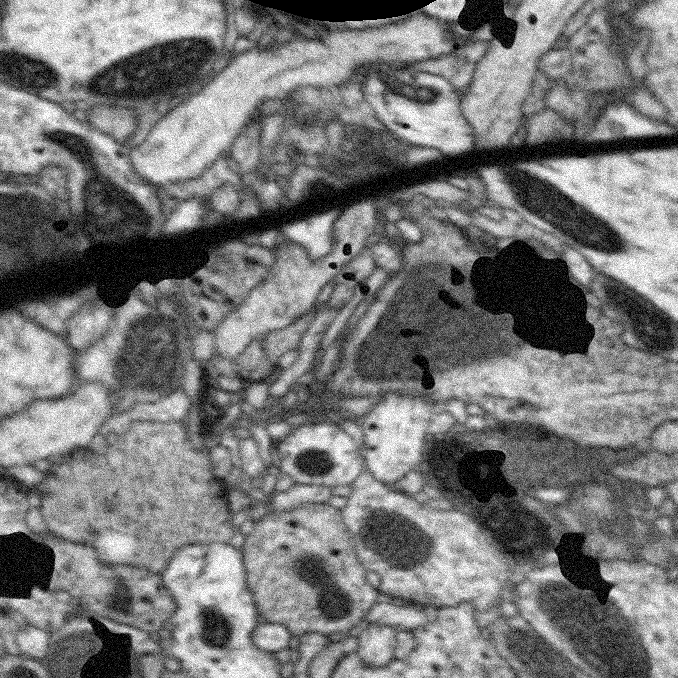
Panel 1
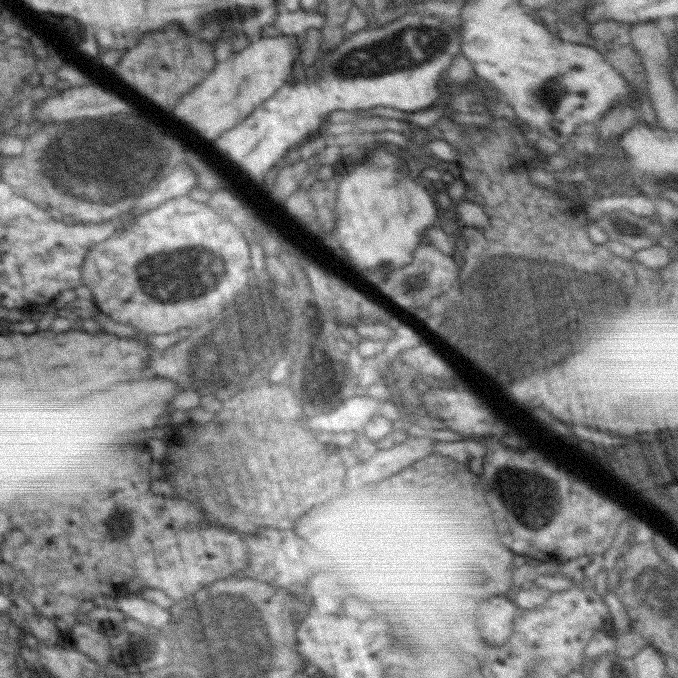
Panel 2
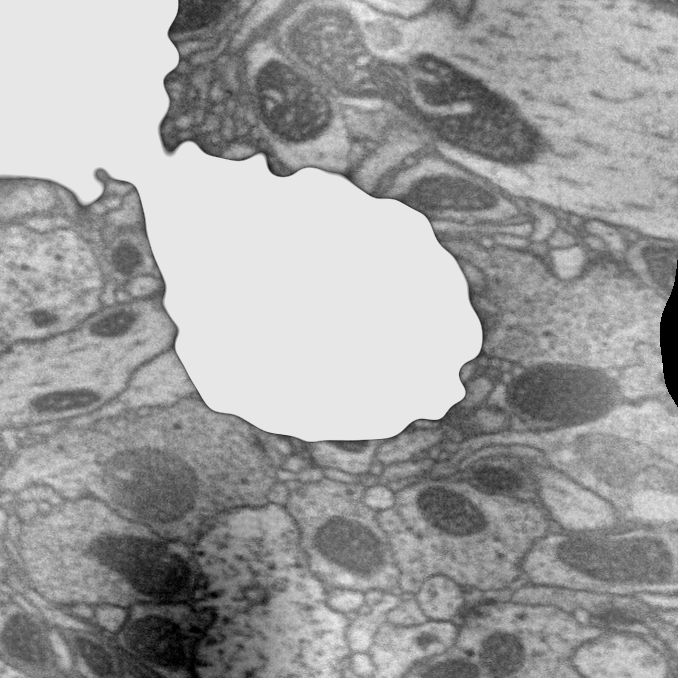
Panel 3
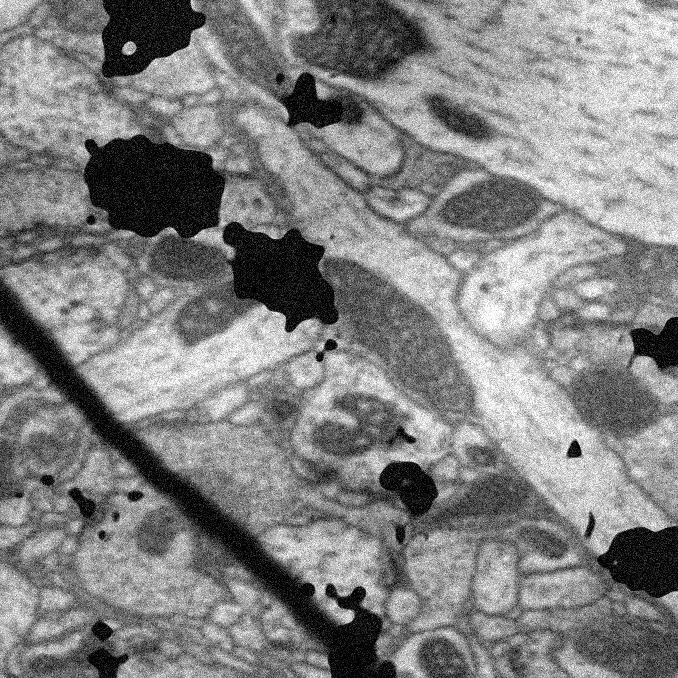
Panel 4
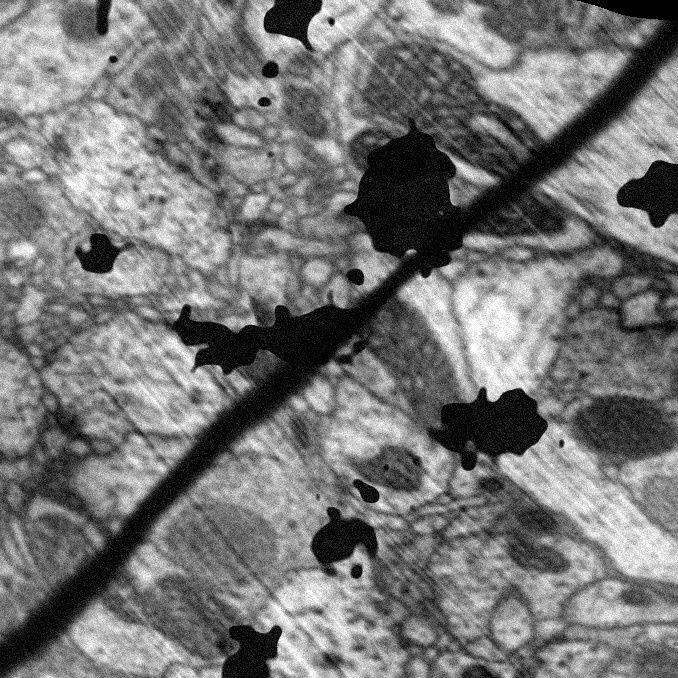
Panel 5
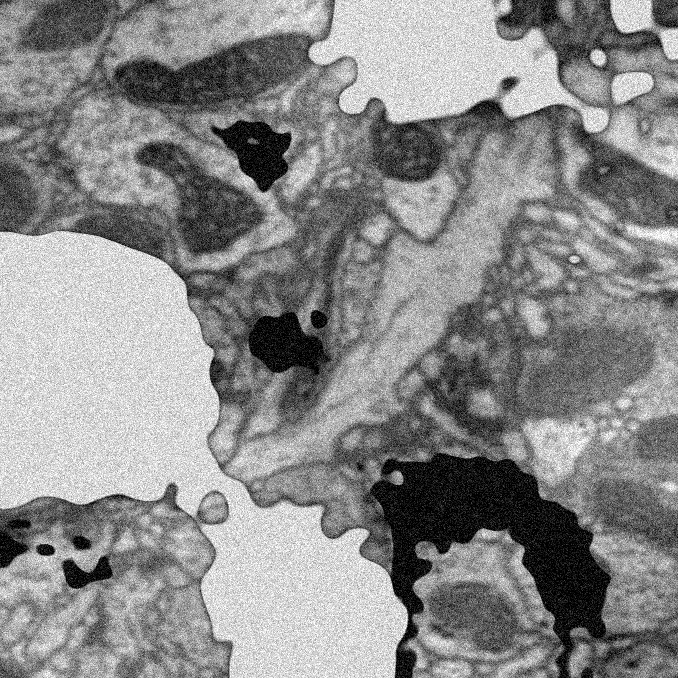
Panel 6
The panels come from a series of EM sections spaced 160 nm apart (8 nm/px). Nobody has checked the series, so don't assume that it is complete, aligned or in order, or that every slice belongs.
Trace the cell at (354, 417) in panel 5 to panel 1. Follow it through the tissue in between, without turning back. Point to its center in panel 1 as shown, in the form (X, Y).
(316, 454)

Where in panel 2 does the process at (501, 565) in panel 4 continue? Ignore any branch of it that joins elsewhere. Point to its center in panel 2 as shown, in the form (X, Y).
(495, 618)

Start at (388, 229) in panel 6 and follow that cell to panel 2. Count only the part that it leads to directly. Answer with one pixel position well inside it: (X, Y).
(397, 68)

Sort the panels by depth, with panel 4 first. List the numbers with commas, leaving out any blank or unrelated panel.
4, 5, 3, 6, 1, 2

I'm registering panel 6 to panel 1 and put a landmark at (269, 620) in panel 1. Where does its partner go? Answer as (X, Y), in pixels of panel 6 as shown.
(421, 656)

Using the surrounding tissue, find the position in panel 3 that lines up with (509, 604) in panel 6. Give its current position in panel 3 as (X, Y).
(378, 544)

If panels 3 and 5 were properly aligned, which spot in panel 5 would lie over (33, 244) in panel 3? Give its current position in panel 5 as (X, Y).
(144, 333)

